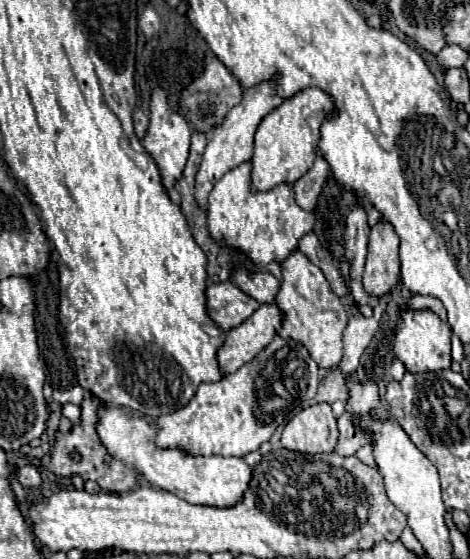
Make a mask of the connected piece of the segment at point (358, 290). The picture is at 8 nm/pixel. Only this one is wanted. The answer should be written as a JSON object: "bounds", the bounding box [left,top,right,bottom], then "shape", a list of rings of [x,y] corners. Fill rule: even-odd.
{"bounds":[345,205,379,308],"shape":[[[355,205],[351,213],[345,219],[345,259],[351,265],[350,289],[355,302],[361,305],[369,305],[374,308],[379,299],[366,293],[362,284],[363,265],[367,255],[367,215],[361,205]]]}

